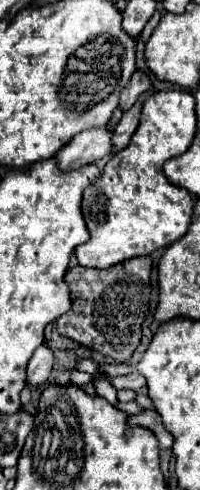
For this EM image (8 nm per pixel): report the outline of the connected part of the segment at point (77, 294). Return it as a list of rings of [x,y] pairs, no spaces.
[[[135,257],[111,269],[87,269],[81,265],[69,269],[65,281],[73,307],[57,319],[57,331],[117,363],[127,363],[141,345],[141,327],[149,313],[151,263],[151,257]]]

